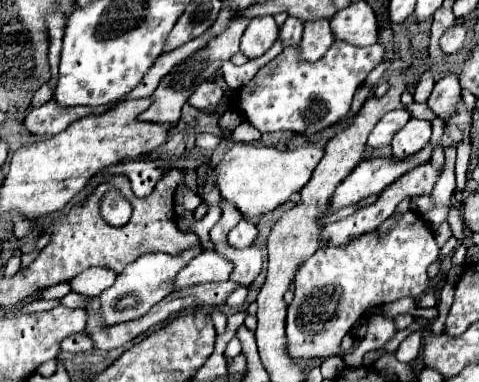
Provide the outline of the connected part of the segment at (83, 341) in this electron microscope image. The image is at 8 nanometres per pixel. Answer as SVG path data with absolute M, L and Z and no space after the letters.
M78 332L78 334L72 334L62 340L62 350L72 352L72 354L92 352L92 350L96 350L96 344L92 344L92 340L88 338L86 332Z

